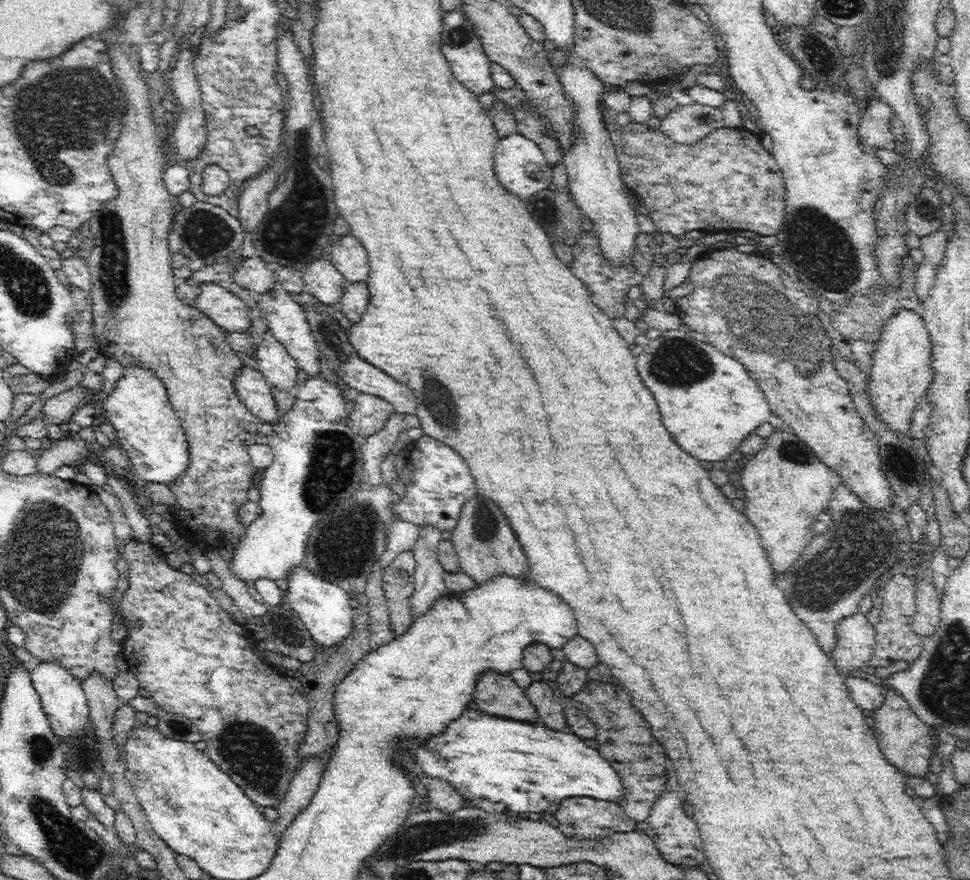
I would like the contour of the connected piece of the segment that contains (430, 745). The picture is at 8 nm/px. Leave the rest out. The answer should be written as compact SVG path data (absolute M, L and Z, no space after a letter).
M466 710L458 720L450 722L444 730L444 738L432 736L424 744L406 742L406 754L402 764L418 776L447 780L463 796L465 806L481 808L486 812L534 812L544 814L550 802L575 796L590 796L595 799L619 802L623 799L622 779L613 764L606 760L596 748L588 747L576 734L569 731L556 732L530 722L490 716L476 710Z

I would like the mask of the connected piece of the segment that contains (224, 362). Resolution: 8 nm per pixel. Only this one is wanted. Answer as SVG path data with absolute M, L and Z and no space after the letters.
M120 39L116 44L107 46L109 46L108 55L110 55L110 63L112 63L112 72L116 75L116 81L118 81L118 85L120 85L120 89L122 89L122 93L124 93L127 110L124 119L122 119L122 132L120 132L120 136L118 136L118 140L116 140L116 144L114 144L114 148L112 148L112 152L108 154L108 160L106 160L110 173L112 173L112 177L114 177L116 187L118 187L118 196L112 198L112 200L105 201L105 203L98 208L98 212L94 213L94 216L89 220L91 224L90 229L93 234L92 245L94 249L88 253L89 258L86 259L86 263L91 274L91 286L88 292L88 298L93 314L93 335L95 340L99 342L99 353L104 359L114 358L114 360L118 361L123 367L130 365L148 367L148 369L156 373L158 379L164 383L170 404L174 411L176 411L184 427L188 442L188 453L190 453L190 462L188 462L186 472L169 486L175 498L175 503L172 507L175 514L175 522L180 530L182 530L182 536L186 538L188 544L194 545L196 542L203 542L204 549L214 550L220 546L220 542L223 542L224 538L236 544L240 541L240 538L244 536L244 532L246 531L247 526L241 522L241 518L238 517L237 513L244 507L244 504L249 501L249 492L253 488L254 475L258 470L251 462L248 448L256 444L256 436L258 436L258 428L262 420L248 410L248 407L239 399L234 388L234 379L236 378L237 372L244 366L244 356L231 349L226 338L226 330L220 328L209 316L206 316L195 306L186 304L177 295L177 287L174 285L175 276L174 273L172 273L171 267L172 254L170 253L167 239L168 234L173 230L174 210L172 202L170 201L172 200L170 197L171 194L168 192L163 179L165 169L167 168L167 160L164 157L164 153L162 153L162 146L168 136L163 132L162 127L160 127L159 120L153 118L152 101L154 98L152 97L151 89L146 84L145 78L147 73L142 70L141 64L139 63L138 48L129 47Z

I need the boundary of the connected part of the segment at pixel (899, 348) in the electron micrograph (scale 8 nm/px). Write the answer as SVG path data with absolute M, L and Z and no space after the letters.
M901 308L886 320L873 354L873 365L868 382L868 395L878 419L882 419L890 429L908 434L911 416L919 402L926 396L934 371L930 364L932 343L930 333L920 311Z

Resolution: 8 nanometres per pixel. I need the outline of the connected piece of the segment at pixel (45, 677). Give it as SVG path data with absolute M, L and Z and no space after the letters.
M58 660L40 661L30 673L30 679L34 689L40 695L42 709L58 739L69 741L84 736L90 721L90 709L88 709L88 701L86 701L80 680L70 674L70 671Z

